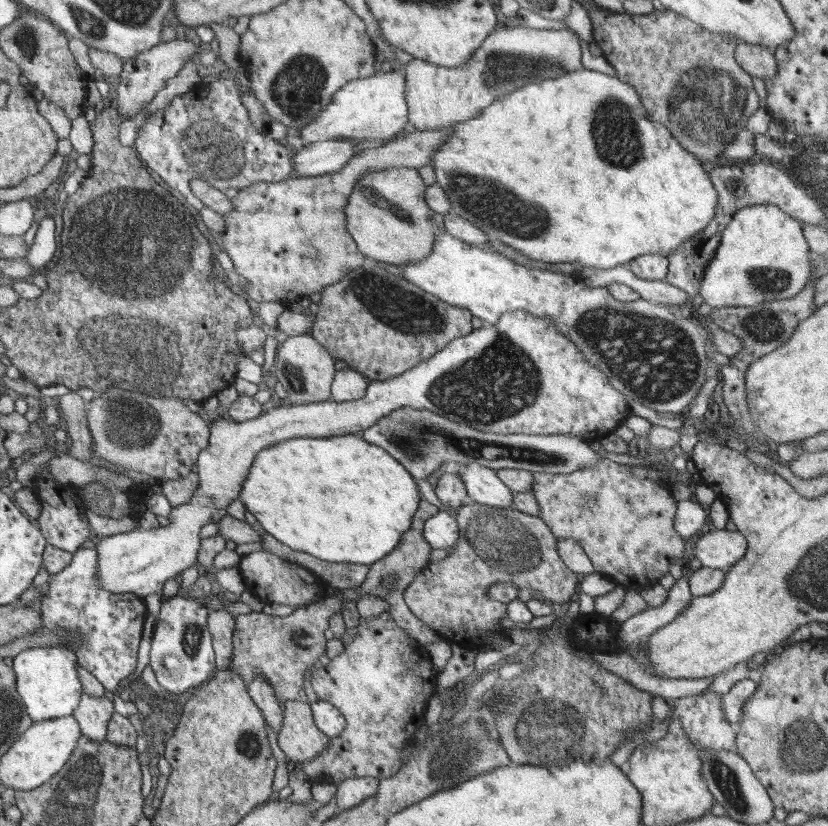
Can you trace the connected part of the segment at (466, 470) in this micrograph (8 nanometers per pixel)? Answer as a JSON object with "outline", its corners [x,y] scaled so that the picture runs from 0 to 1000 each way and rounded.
{"outline":[[[558,561],[543,563],[543,569],[556,574],[564,588],[566,607],[601,615],[617,615],[622,608],[622,597],[604,581],[595,568],[574,561]]]}

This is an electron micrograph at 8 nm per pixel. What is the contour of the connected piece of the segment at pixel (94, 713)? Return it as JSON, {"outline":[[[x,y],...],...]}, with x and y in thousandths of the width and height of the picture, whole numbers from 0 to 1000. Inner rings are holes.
{"outline":[[[100,839],[99,850],[91,857],[87,866],[95,873],[100,891],[110,896],[128,896],[130,873],[139,863],[138,850],[132,841],[109,843]]]}

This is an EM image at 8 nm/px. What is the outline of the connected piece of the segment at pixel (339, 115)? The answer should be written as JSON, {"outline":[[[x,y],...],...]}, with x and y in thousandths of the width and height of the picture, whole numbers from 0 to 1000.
{"outline":[[[484,80],[469,88],[454,88],[454,92],[424,97],[401,119],[401,125],[391,131],[374,150],[361,156],[368,174],[394,169],[467,169],[472,171],[490,162],[494,146],[490,121],[492,93]]]}

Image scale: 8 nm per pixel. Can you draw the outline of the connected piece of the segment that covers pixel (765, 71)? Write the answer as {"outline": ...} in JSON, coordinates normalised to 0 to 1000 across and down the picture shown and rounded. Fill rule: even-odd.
{"outline":[[[893,51],[888,71],[907,91],[915,94],[935,94],[938,91],[936,63],[926,57]]]}

